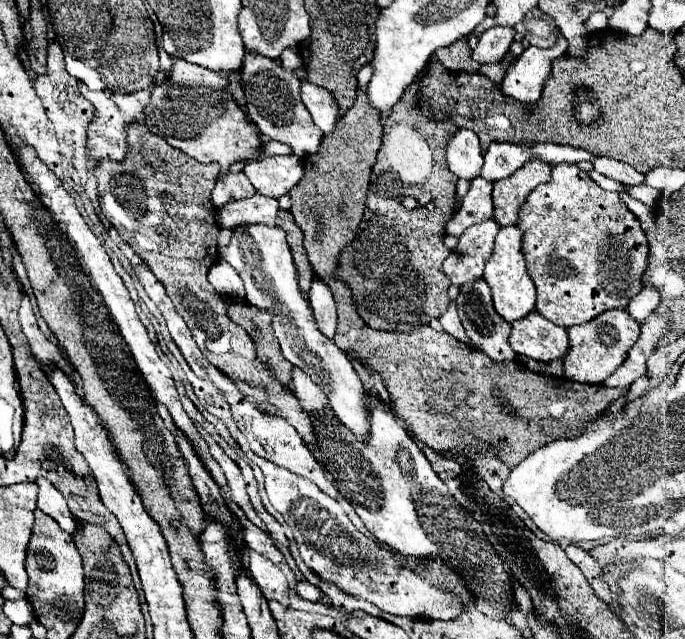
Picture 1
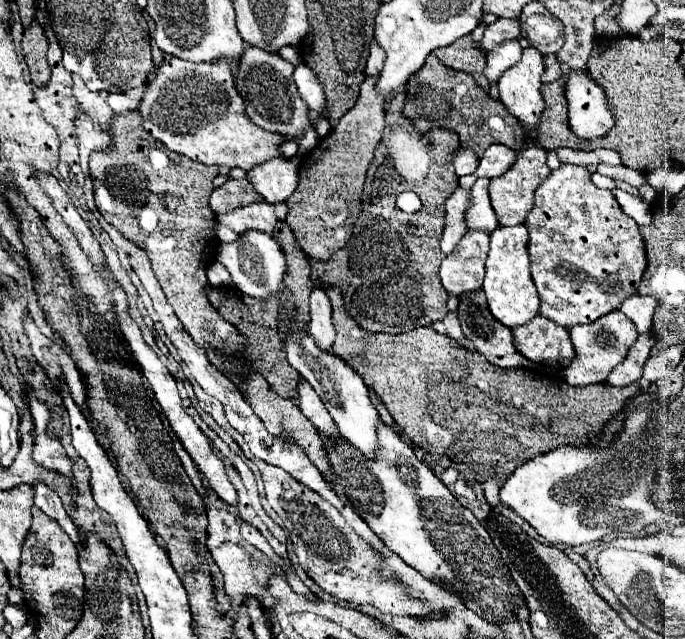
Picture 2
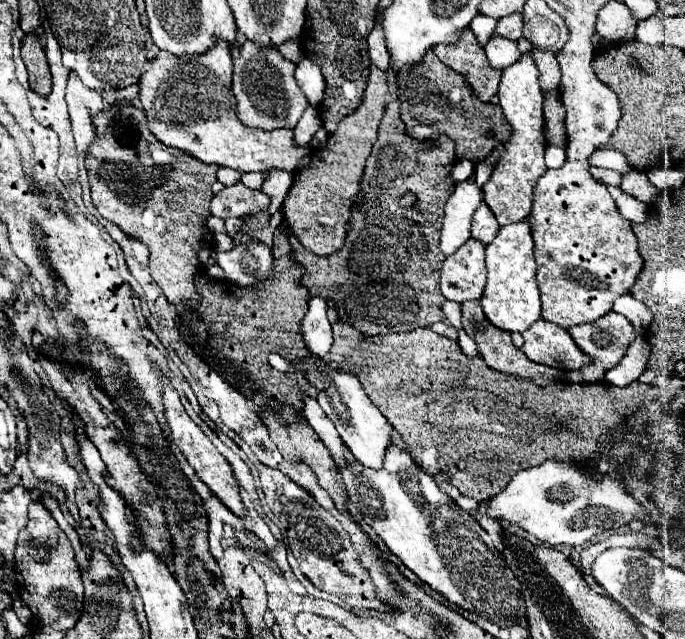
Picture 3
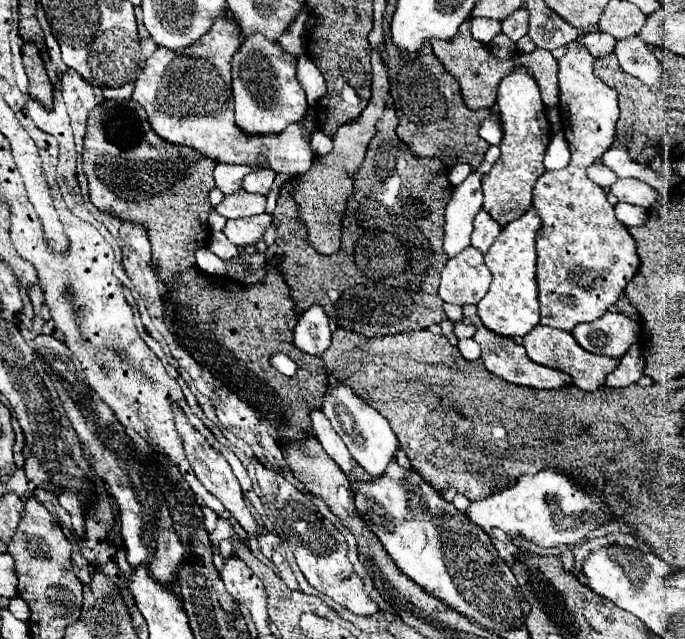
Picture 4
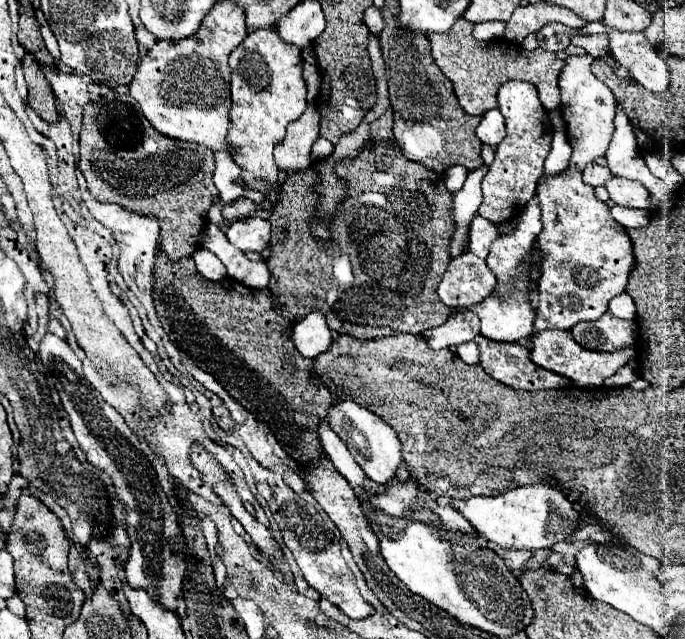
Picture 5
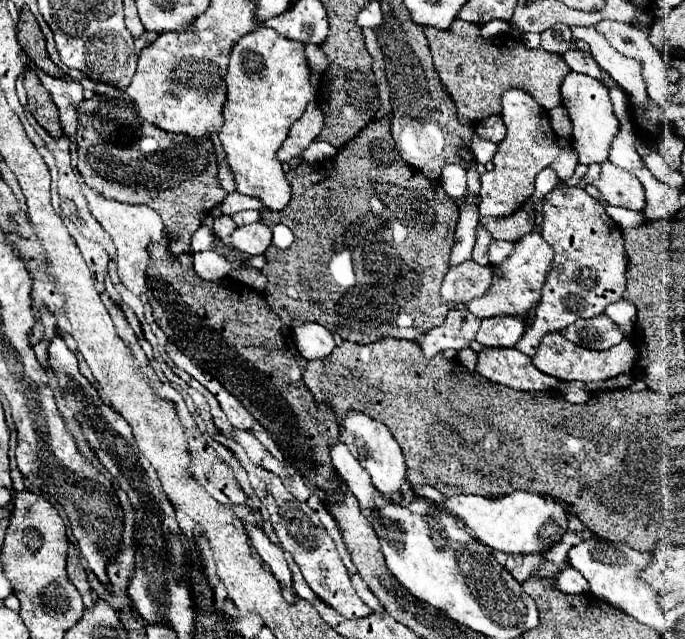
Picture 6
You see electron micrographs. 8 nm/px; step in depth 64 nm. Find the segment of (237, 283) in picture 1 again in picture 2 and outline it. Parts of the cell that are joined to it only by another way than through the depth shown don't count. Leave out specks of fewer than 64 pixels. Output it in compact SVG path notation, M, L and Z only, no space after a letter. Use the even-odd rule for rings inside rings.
M212 262L208 266L208 282L210 282L210 286L218 286L218 288L226 288L226 286L236 288L236 284L232 284L232 278L228 276L226 268L220 262Z

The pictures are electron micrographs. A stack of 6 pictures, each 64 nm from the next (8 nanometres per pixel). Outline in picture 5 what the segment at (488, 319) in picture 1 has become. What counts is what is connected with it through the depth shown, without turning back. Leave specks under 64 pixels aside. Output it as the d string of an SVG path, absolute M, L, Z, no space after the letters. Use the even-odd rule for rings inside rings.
M476 336L476 344L480 346L480 364L492 378L500 380L506 386L518 388L518 390L550 390L550 388L566 388L572 382L566 380L566 376L556 376L556 372L548 372L546 368L536 368L530 360L528 348L516 344L496 344L496 340L488 340L486 336Z

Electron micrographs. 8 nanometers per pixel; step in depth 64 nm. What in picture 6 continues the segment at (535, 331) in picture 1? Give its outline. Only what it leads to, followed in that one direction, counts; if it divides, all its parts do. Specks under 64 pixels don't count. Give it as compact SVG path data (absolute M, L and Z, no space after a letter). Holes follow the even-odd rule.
M560 332L544 334L544 338L540 340L538 352L532 356L532 362L534 362L534 366L538 370L542 370L542 372L546 372L550 376L556 376L560 380L566 380L566 382L568 380L580 380L584 384L602 382L602 380L614 378L618 374L630 372L634 368L636 360L638 360L638 352L636 352L636 348L632 346L630 340L624 340L618 346L612 346L612 348L608 348L604 352L598 352L598 350L584 350L584 348L572 344Z

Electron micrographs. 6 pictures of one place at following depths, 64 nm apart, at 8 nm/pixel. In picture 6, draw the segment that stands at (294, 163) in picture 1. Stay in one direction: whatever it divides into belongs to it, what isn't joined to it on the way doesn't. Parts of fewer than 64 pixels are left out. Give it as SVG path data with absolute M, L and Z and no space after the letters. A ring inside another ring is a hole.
M254 222L254 224L246 224L246 226L238 226L228 242L240 250L240 252L246 252L246 254L264 254L266 248L270 246L270 240L272 240L272 230L264 224L264 222Z

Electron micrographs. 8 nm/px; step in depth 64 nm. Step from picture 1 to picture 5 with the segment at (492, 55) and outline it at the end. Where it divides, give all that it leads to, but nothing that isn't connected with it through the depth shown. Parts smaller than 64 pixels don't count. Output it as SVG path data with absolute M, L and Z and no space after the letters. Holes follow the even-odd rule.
M540 2L540 4L528 4L528 6L518 6L516 12L510 16L510 20L506 22L506 30L504 36L514 42L520 44L528 34L536 32L542 24L546 22L562 22L570 28L580 28L586 22L580 20L574 12L548 4L548 2Z

